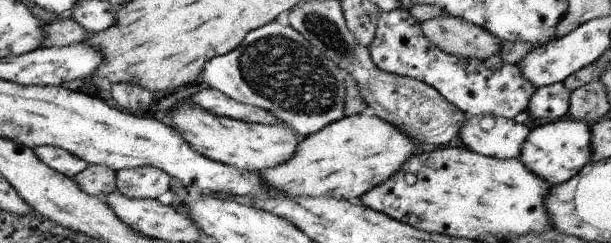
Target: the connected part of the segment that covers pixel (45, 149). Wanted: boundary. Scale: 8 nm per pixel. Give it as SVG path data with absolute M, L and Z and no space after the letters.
M40 145L33 151L40 161L47 164L51 169L65 174L73 179L79 172L90 166L85 160L70 154L67 150L52 145Z

